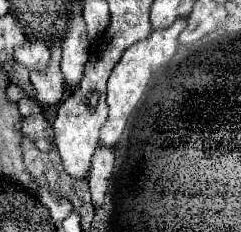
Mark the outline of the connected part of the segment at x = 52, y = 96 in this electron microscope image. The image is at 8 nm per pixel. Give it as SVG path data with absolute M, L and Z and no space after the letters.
M57 41L51 47L51 61L43 71L33 71L31 73L31 83L37 89L37 101L43 107L51 107L57 105L63 97L65 91L65 81L59 69L59 61L61 61L61 47L57 45Z

